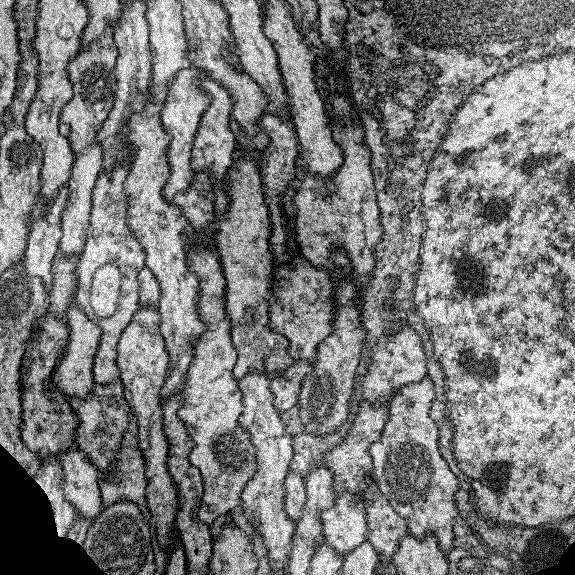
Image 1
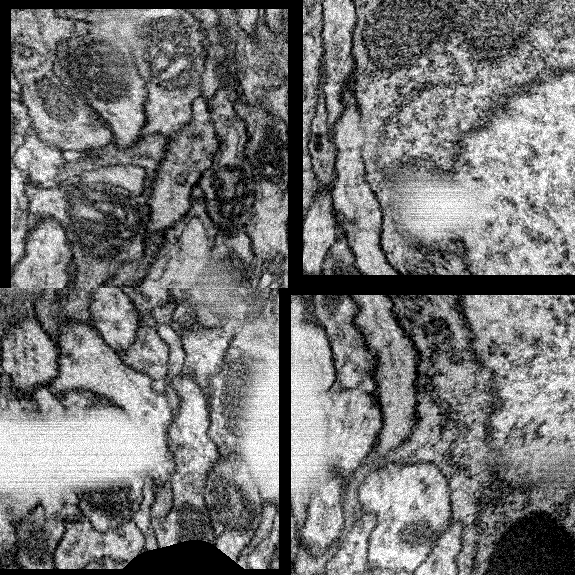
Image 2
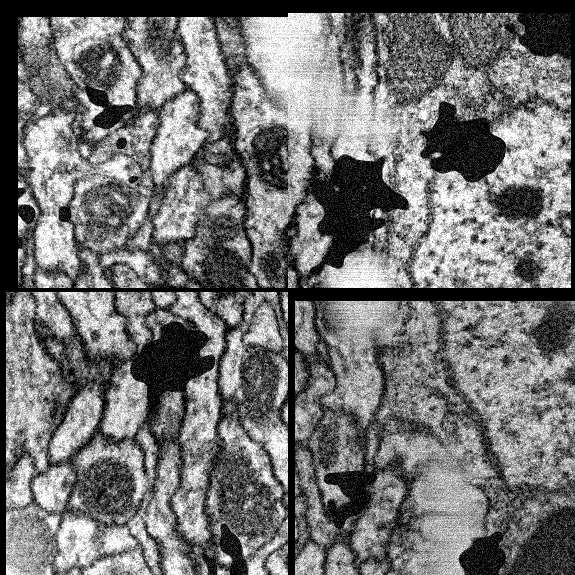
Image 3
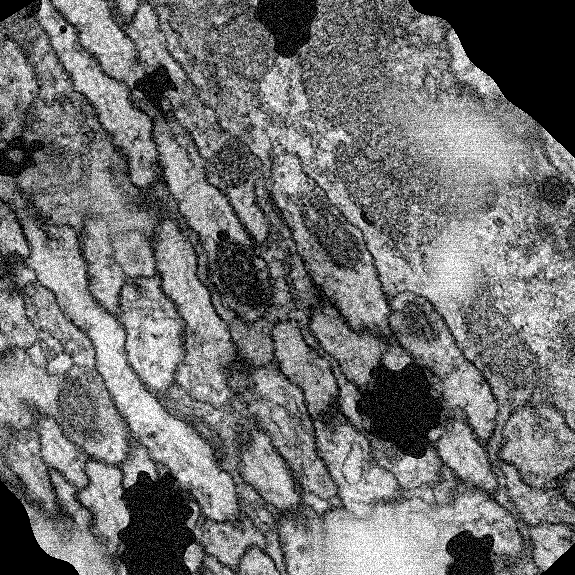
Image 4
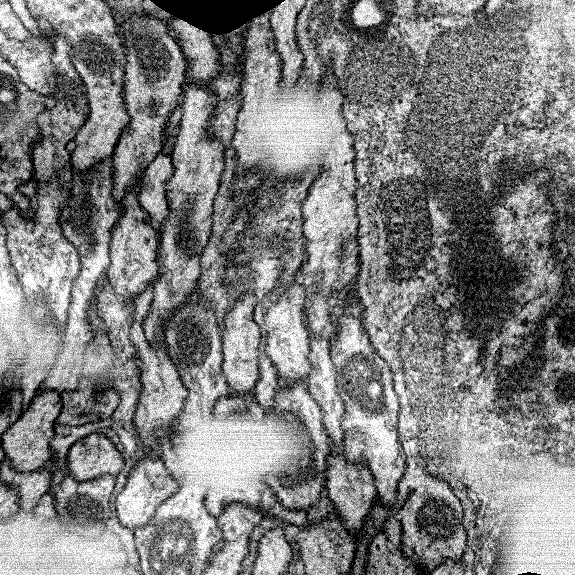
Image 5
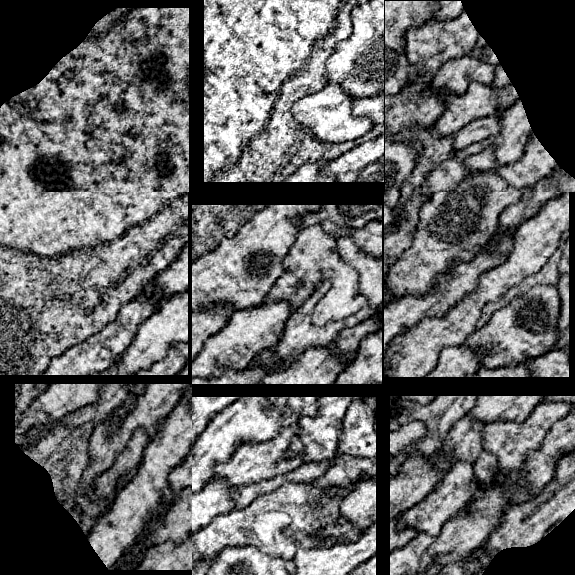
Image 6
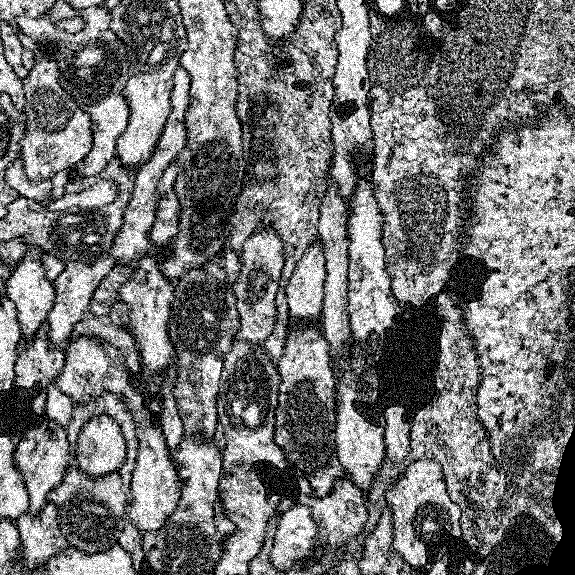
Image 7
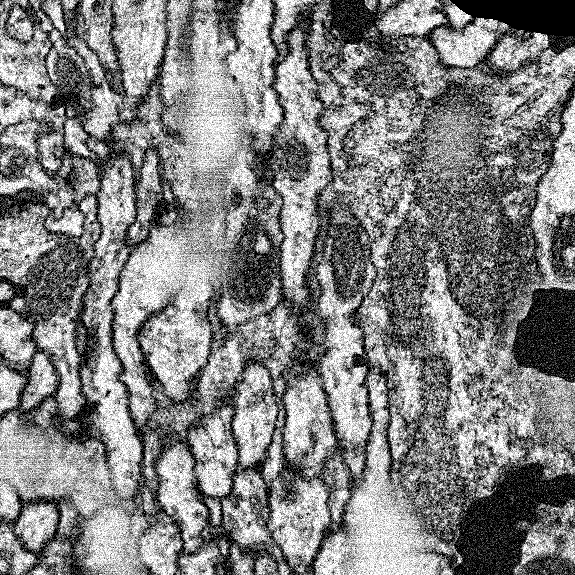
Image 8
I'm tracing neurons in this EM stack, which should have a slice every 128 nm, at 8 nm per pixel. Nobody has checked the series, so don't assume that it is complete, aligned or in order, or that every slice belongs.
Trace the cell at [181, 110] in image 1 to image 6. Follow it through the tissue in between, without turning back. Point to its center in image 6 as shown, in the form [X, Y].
[251, 462]

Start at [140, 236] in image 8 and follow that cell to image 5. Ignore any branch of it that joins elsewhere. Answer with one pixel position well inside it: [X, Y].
[151, 95]

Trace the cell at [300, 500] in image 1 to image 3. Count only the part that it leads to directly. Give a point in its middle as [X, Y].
[306, 571]

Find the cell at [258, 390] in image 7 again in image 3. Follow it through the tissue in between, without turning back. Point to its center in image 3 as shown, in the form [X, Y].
[257, 382]

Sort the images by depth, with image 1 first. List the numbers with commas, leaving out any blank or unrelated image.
1, 6, 3, 2, 7, 5, 4, 8

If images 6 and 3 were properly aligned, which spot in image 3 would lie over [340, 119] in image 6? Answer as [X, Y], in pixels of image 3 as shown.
[396, 429]

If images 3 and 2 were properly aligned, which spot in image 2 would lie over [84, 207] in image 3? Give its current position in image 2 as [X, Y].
[72, 204]

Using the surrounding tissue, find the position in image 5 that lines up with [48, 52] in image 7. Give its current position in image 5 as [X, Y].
[49, 23]

